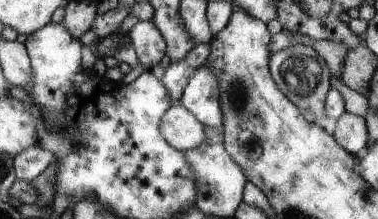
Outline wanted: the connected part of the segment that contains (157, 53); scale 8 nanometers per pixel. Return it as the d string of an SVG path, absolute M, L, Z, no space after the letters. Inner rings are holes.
M139 21L131 27L128 36L145 72L152 72L157 63L166 62L165 36L151 21Z

